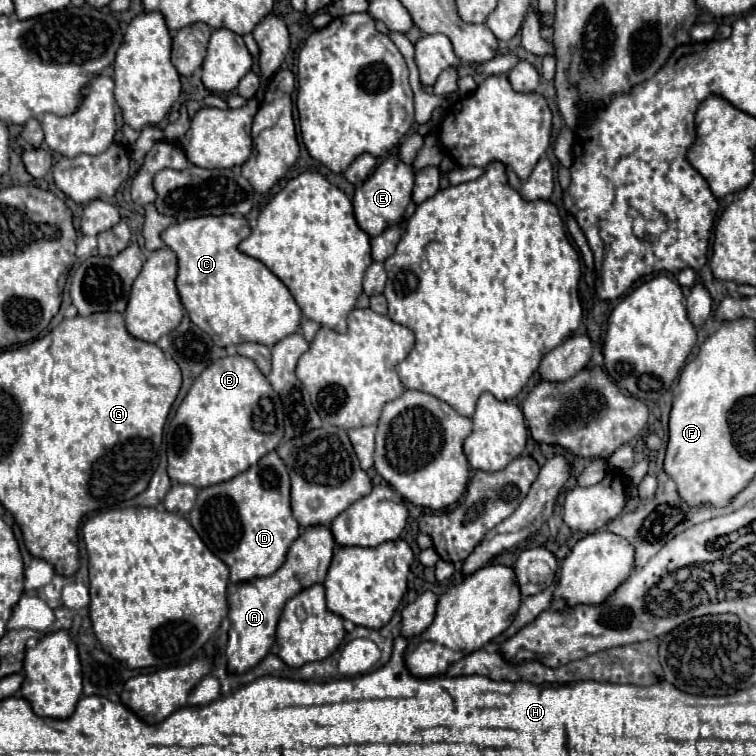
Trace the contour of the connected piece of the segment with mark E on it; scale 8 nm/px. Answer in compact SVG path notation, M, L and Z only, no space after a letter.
M398 155L388 157L384 163L380 163L380 167L376 167L376 171L360 187L356 187L352 205L354 205L354 217L358 227L368 237L376 237L384 233L384 229L396 225L402 219L408 203L412 201L412 187L414 187L412 167L402 163Z

